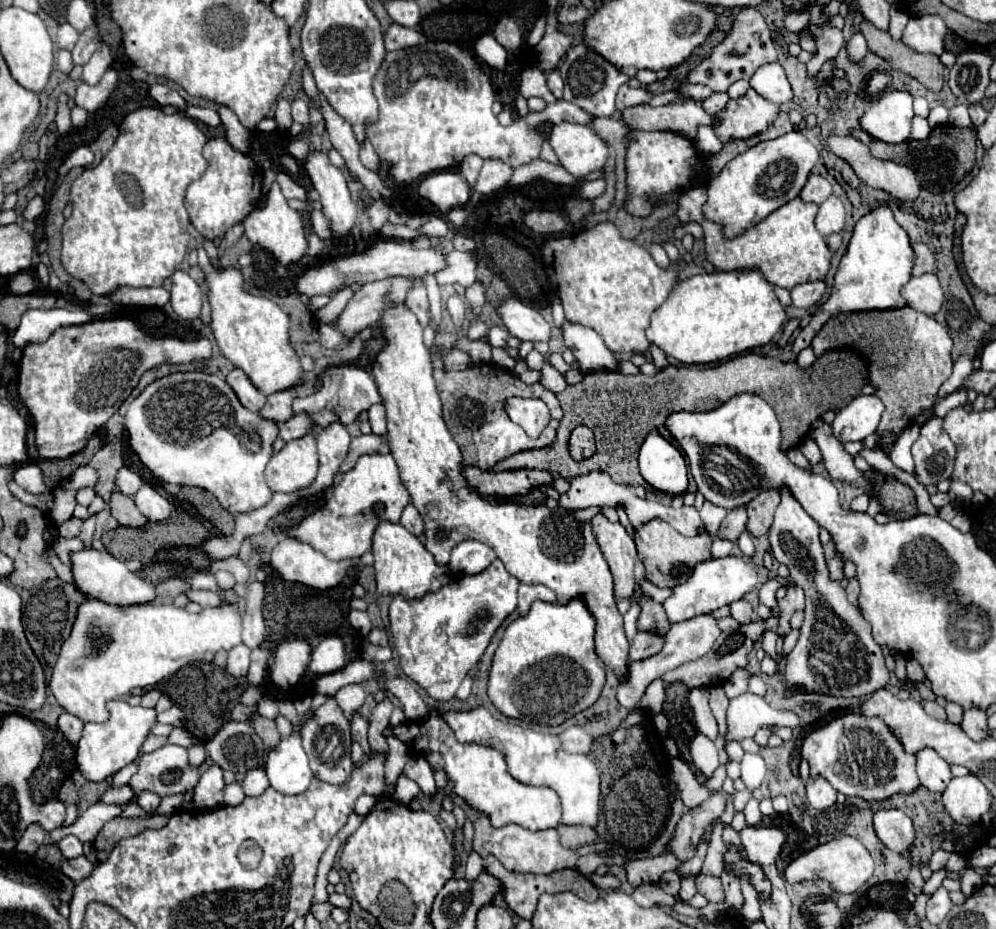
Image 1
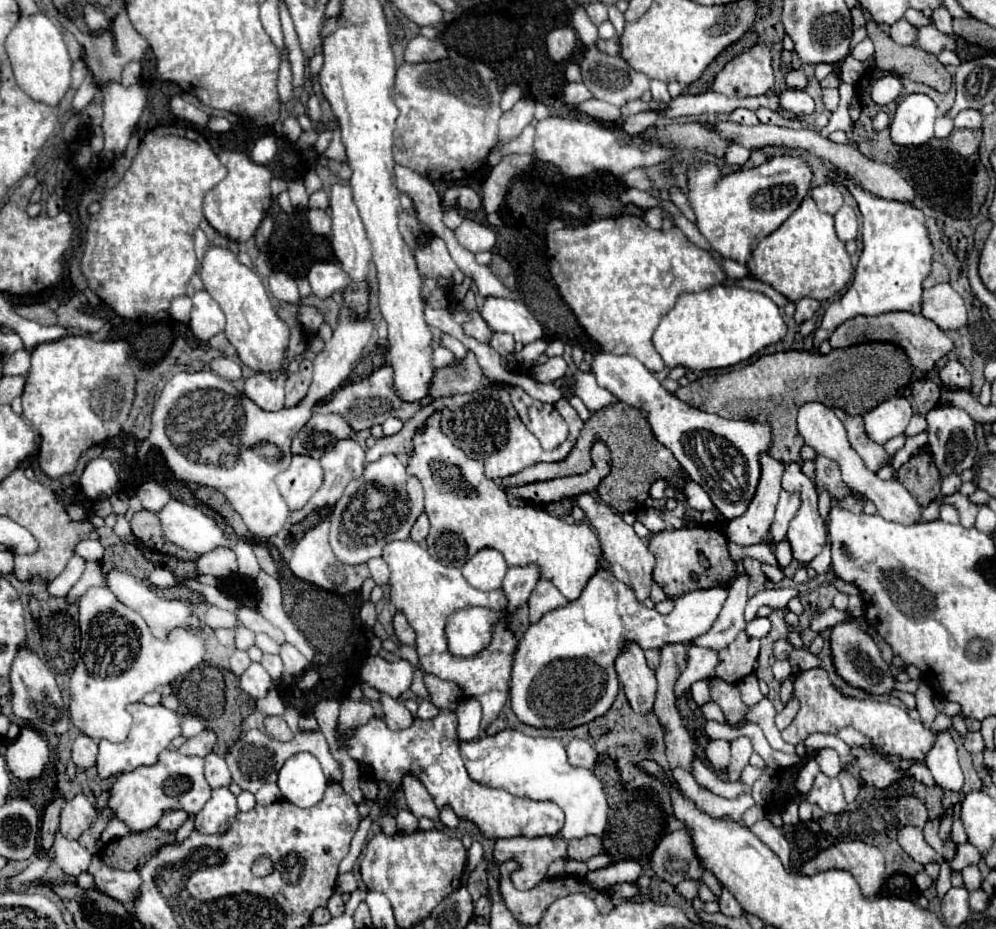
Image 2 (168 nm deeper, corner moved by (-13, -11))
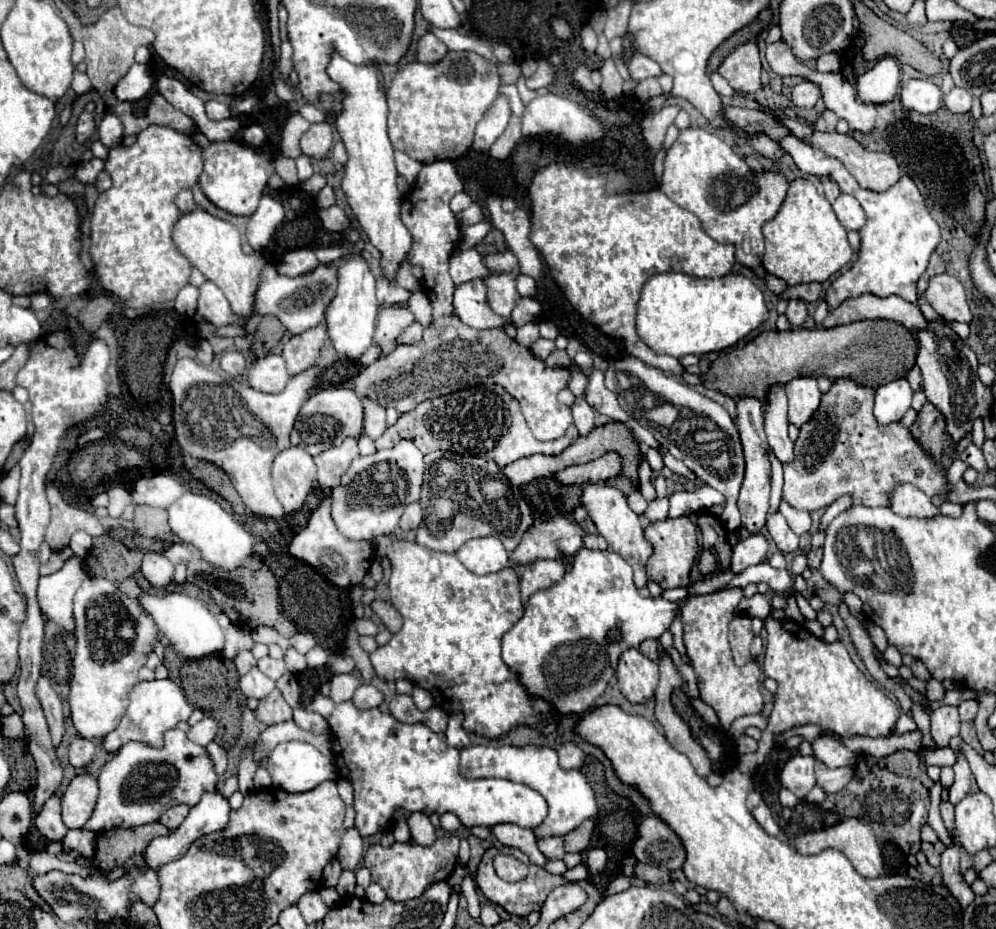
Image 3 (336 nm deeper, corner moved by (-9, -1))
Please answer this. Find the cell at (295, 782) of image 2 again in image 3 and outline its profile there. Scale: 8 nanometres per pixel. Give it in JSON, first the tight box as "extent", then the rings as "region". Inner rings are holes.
{"extent":[265,742,337,792],"region":[[[283,742],[283,744],[279,744],[271,752],[265,766],[271,774],[273,786],[281,788],[285,792],[307,792],[307,790],[313,790],[315,786],[319,786],[325,780],[337,780],[333,756],[321,754],[315,746],[311,746],[307,742]]]}

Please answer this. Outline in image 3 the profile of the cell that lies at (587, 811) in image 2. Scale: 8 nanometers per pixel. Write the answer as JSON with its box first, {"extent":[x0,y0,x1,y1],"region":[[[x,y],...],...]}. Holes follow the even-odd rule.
{"extent":[461,746,597,838],"region":[[[469,746],[461,750],[461,776],[463,778],[507,778],[519,784],[525,784],[539,792],[547,806],[547,818],[535,828],[537,838],[547,836],[565,836],[575,830],[583,820],[597,816],[595,794],[587,782],[587,778],[579,770],[561,770],[557,762],[557,752],[551,748],[535,748],[535,746]]]}

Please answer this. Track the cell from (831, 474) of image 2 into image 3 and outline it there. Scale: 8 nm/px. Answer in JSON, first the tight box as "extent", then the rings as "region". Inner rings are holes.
{"extent":[783,378,951,510],"region":[[[835,378],[831,384],[831,390],[821,396],[821,404],[811,416],[809,422],[805,422],[799,428],[799,438],[795,440],[795,458],[793,462],[785,464],[785,486],[783,486],[783,498],[797,510],[819,510],[829,504],[833,504],[843,494],[849,494],[853,504],[861,506],[889,506],[891,504],[891,492],[897,484],[909,482],[923,490],[927,496],[941,496],[951,490],[947,482],[947,470],[941,468],[935,458],[921,448],[921,444],[911,436],[909,428],[905,428],[901,422],[893,424],[879,424],[873,416],[873,398],[875,390],[869,386],[861,386],[851,378]]]}

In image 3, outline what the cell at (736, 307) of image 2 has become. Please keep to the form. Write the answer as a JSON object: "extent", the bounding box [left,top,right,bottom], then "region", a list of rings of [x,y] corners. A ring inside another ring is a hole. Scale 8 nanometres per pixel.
{"extent":[635,272,767,358],"region":[[[661,272],[651,276],[641,288],[635,326],[639,338],[655,354],[681,358],[687,354],[707,354],[733,346],[765,320],[767,306],[761,290],[741,274],[693,278],[683,272]]]}

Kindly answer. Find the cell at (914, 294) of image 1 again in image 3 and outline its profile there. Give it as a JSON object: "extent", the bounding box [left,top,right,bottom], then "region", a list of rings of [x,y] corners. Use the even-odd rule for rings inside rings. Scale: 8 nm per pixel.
{"extent":[925,274,973,322],"region":[[[939,274],[933,276],[929,282],[929,288],[925,292],[925,300],[933,306],[933,310],[955,322],[971,322],[973,314],[969,310],[967,298],[965,298],[965,288],[961,282],[949,274]]]}

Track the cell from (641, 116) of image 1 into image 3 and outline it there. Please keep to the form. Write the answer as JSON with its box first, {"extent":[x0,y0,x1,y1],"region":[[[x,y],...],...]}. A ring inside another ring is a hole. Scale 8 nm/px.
{"extent":[809,132,901,192],"region":[[[813,132],[813,138],[809,140],[809,144],[813,148],[819,148],[823,150],[827,156],[833,156],[837,158],[853,176],[855,180],[859,182],[861,188],[867,188],[867,190],[873,190],[873,192],[885,192],[887,188],[891,188],[899,176],[901,176],[901,170],[895,162],[895,158],[891,154],[885,154],[885,152],[869,152],[869,150],[863,150],[863,146],[851,136],[851,134],[827,134],[827,132]]]}

